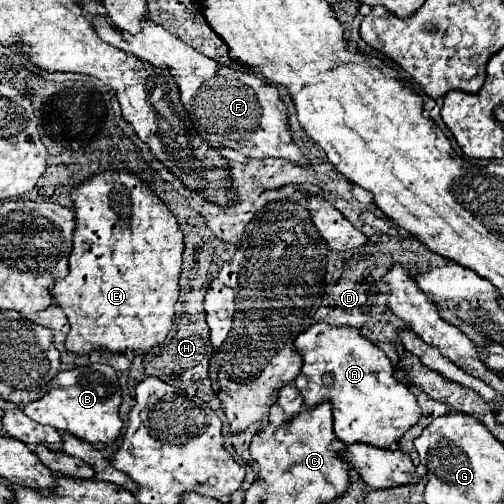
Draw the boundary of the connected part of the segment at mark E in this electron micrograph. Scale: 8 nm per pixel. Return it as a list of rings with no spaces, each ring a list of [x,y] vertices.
[[[106,169],[102,173],[96,173],[90,179],[78,183],[72,189],[70,197],[72,197],[74,213],[76,213],[74,215],[76,227],[74,227],[74,241],[72,241],[74,245],[72,245],[72,251],[70,251],[70,273],[62,281],[56,281],[52,285],[54,301],[64,309],[64,313],[70,321],[70,333],[66,337],[66,349],[74,351],[74,353],[90,353],[90,351],[96,351],[96,349],[112,351],[112,353],[124,353],[128,349],[144,351],[144,353],[150,351],[154,345],[164,341],[164,337],[172,329],[172,321],[174,321],[174,305],[176,305],[176,299],[178,299],[178,277],[180,277],[180,271],[182,271],[182,249],[184,249],[182,231],[178,229],[176,217],[156,197],[156,193],[152,189],[148,189],[148,185],[140,177],[136,177],[134,173],[130,173],[126,169]]]

